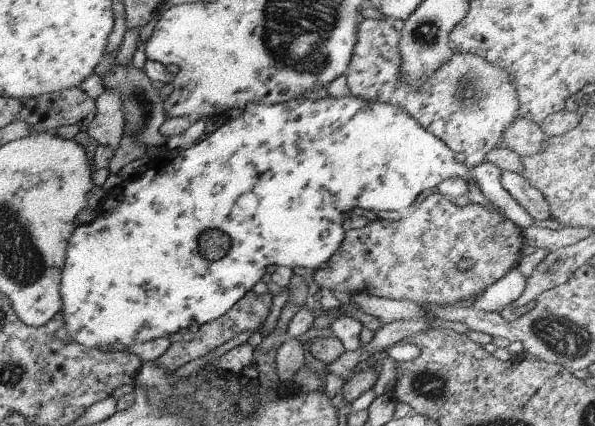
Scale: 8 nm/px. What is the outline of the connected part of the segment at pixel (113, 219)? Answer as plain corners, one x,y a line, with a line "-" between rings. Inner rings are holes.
330,95
326,99
313,102
312,100
299,99
289,101
281,105
254,104
248,103
243,108
245,114
236,118
231,114
225,119
223,126
203,139
201,143
195,143
189,149
181,149
173,153
163,151
148,163
147,170
137,175
133,180
123,182
113,193
110,193
98,206
98,214
93,223
79,224
74,229
70,242
68,243
66,258
62,271
62,282
60,287
63,297
63,313
67,321
67,331
73,335
74,341
81,345
87,345
89,349
103,349
107,345
121,343
125,347
135,343
148,342
157,338
165,338
176,331
187,329
191,325
203,325
213,321
227,313
259,280
265,276
265,269
268,265
287,265
287,267
307,267
313,271
321,271
322,267
333,259
334,253
341,247
344,240
343,222
351,215
355,207
377,211
397,211
412,207
435,185
439,185
445,179
459,177
469,183
476,183
484,197
491,201
494,206
501,210
506,218
516,223
521,229
532,226
535,221
516,201
515,198
504,188
501,183
502,171
496,164
485,159
476,166
469,167
465,162
455,160
455,152
447,147
437,136
430,134
417,120
409,115
402,107
383,102
365,100
350,95
335,99
-
207,229
221,229
231,237
231,251
219,259
219,261
207,261
199,253
199,237

